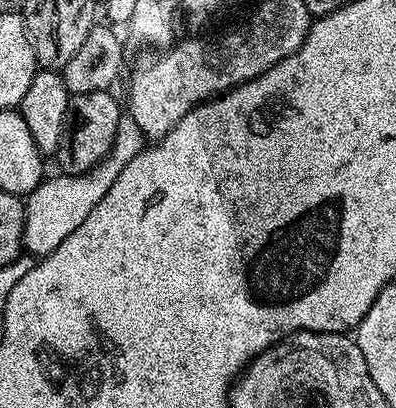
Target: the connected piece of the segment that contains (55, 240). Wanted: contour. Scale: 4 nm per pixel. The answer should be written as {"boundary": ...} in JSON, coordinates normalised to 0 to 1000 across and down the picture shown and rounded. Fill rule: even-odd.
{"boundary":[[[313,287],[298,309],[293,346],[283,365],[258,387],[230,419],[210,429],[169,429],[144,424],[129,434],[109,436],[91,466],[63,480],[66,539],[61,542],[61,571],[56,574],[56,600],[68,618],[78,615],[86,630],[114,630],[129,625],[162,591],[162,581],[174,581],[189,561],[202,561],[212,532],[253,502],[253,490],[263,485],[263,473],[293,453],[293,434],[313,417],[313,404],[333,395],[361,365],[364,333],[359,319],[343,306],[343,297],[326,287]]]}

